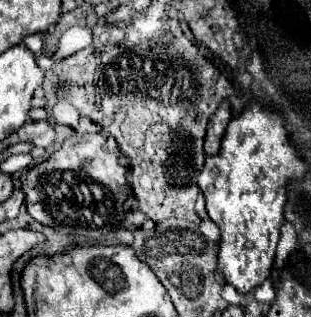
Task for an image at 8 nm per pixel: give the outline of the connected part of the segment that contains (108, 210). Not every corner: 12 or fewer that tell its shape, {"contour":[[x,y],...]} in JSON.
{"contour":[[71,136],[21,178],[27,212],[73,234],[121,226],[119,152]]}

